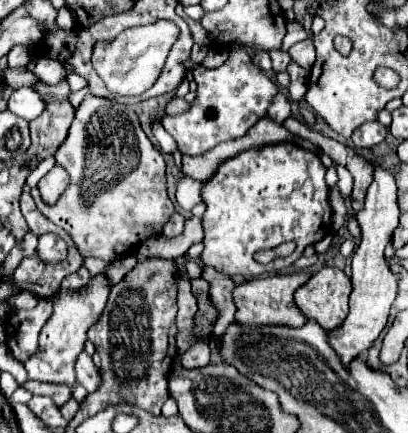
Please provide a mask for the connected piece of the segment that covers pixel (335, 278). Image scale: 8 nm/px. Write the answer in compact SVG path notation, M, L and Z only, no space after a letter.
M322 268L294 294L294 302L306 318L314 318L322 328L334 330L348 314L350 278L338 268Z

